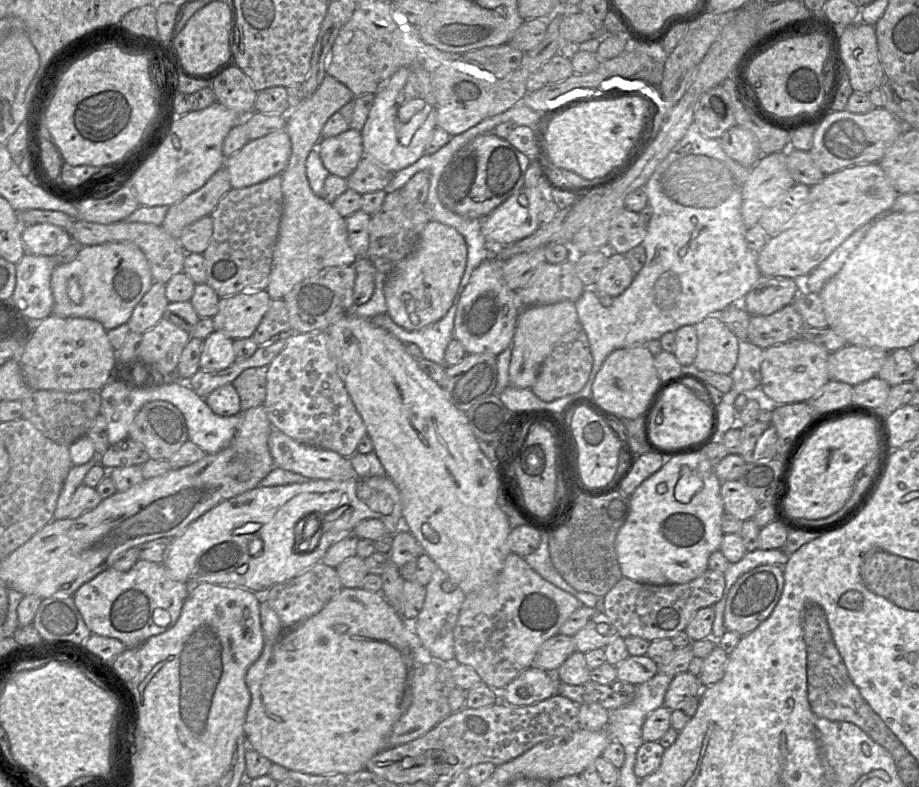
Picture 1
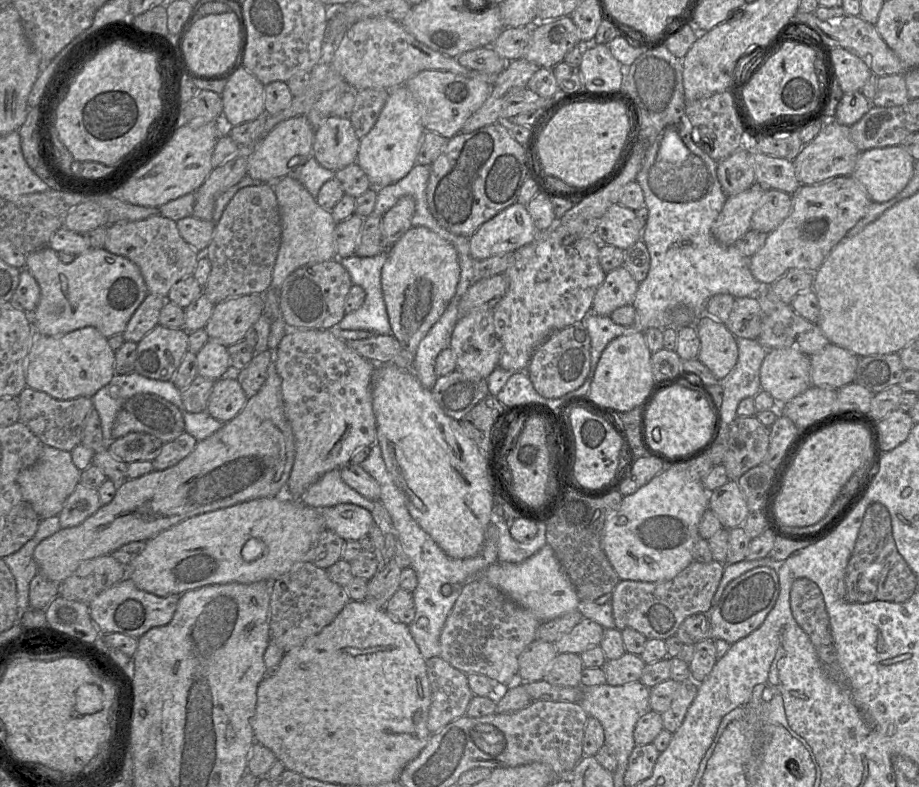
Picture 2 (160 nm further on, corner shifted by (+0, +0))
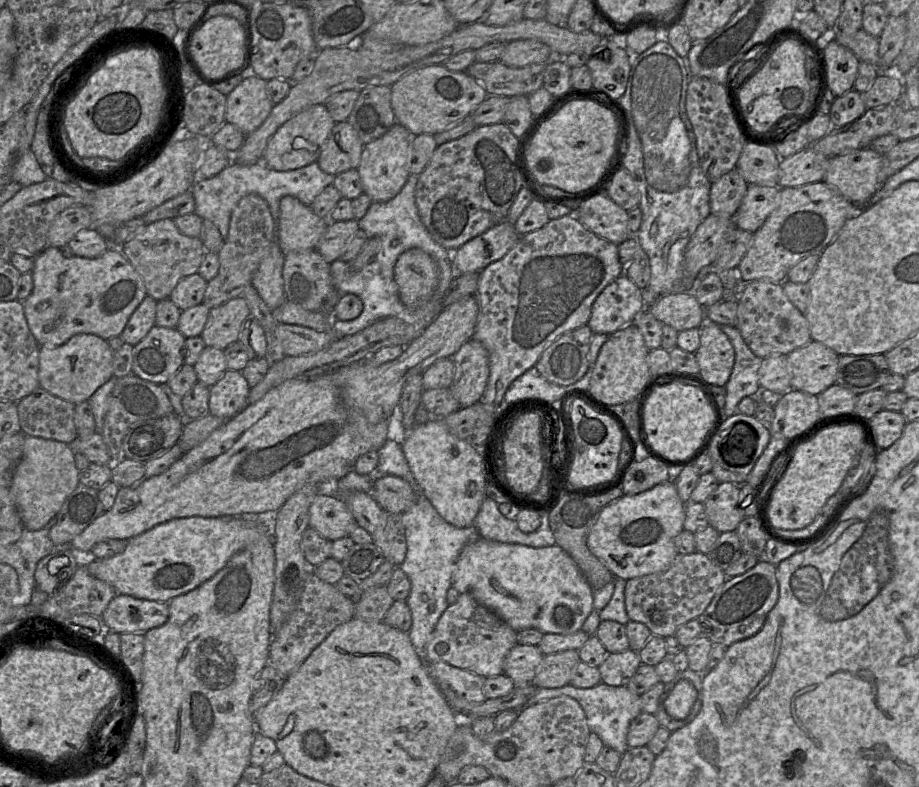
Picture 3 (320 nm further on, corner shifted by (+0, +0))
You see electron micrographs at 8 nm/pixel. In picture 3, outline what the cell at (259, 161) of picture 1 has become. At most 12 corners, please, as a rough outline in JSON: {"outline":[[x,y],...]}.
{"outline":[[324,104],[281,125],[262,162],[277,171],[317,161],[336,122]]}

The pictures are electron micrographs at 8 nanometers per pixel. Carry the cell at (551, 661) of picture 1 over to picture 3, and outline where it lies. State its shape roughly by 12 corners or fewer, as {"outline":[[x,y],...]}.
{"outline":[[515,645],[504,673],[515,684],[531,684],[544,654]]}

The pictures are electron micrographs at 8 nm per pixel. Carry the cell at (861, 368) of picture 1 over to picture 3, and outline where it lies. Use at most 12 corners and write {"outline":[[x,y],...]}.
{"outline":[[818,341],[787,355],[790,388],[819,395],[839,355]]}

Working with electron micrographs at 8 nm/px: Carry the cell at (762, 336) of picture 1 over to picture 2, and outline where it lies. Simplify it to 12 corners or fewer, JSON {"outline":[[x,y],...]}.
{"outline":[[735,298],[725,325],[736,338],[758,339],[757,298]]}

